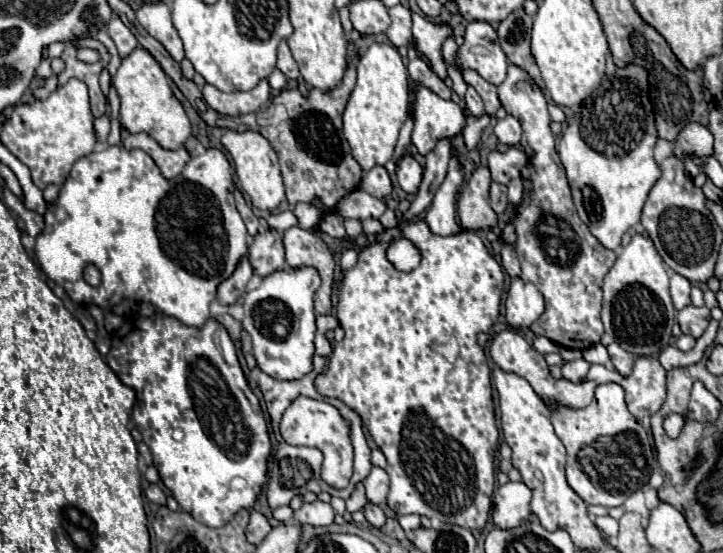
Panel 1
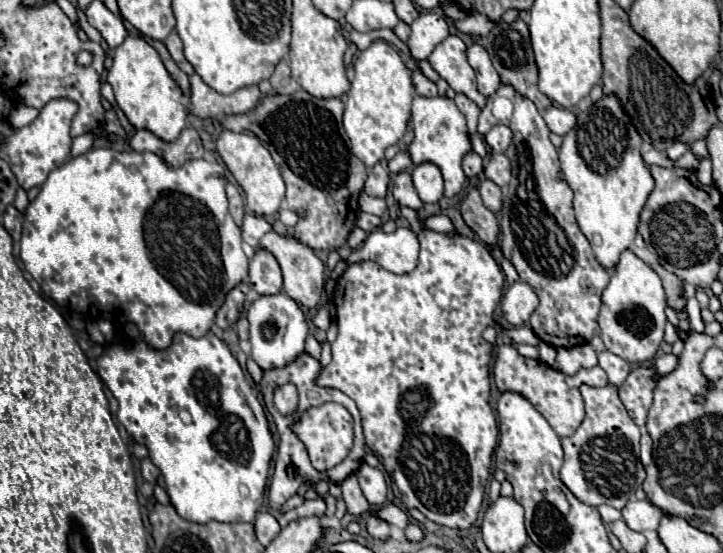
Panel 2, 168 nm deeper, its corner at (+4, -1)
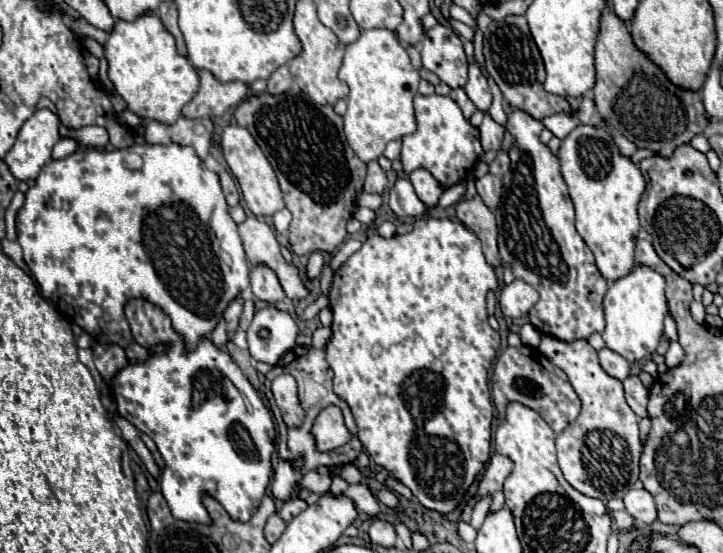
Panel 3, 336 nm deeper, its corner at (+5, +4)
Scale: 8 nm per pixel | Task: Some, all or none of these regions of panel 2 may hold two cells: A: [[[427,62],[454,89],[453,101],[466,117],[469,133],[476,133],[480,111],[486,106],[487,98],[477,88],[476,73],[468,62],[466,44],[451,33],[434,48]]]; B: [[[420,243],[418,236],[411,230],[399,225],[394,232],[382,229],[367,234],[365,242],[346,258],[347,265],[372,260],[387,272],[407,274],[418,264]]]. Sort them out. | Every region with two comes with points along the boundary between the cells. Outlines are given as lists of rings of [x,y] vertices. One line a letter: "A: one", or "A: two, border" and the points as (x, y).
A: two, border (455, 93), (460, 92), (467, 95), (481, 108)
B: one

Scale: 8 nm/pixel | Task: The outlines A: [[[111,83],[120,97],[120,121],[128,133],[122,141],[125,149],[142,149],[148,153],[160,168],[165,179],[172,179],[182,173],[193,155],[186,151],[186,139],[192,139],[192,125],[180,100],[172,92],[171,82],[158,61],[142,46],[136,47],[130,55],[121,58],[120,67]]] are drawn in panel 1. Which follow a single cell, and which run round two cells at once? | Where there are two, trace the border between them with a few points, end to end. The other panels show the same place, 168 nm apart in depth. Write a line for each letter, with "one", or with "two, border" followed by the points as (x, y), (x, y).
A: two, border (130, 134), (146, 132), (168, 149), (187, 145)

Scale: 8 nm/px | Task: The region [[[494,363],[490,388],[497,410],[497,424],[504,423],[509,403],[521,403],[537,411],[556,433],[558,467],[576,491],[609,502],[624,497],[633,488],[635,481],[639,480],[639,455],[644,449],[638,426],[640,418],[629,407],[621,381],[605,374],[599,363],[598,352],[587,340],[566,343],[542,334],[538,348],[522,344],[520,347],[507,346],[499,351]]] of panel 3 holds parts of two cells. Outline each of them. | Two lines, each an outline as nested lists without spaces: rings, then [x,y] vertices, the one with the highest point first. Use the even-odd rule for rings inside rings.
[[[542,334],[538,350],[567,374],[582,405],[577,419],[555,438],[558,467],[565,480],[583,495],[604,502],[624,497],[639,480],[639,455],[642,455],[644,447],[638,426],[640,418],[629,407],[623,384],[605,374],[598,352],[587,340],[566,343]]]
[[[522,344],[520,347],[507,346],[499,351],[494,363],[490,388],[492,402],[497,410],[497,424],[504,423],[506,408],[514,402],[537,411],[556,434],[561,433],[579,416],[581,401],[569,383],[567,374],[550,363],[538,348]]]

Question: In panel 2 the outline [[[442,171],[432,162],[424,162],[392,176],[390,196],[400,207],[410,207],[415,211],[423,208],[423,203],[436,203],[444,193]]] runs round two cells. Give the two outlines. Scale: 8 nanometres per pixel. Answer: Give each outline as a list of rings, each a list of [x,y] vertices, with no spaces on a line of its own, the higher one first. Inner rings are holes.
[[[424,162],[410,170],[414,188],[422,203],[436,203],[444,193],[442,171],[432,162]]]
[[[410,170],[402,171],[392,176],[390,184],[390,196],[400,207],[410,207],[415,211],[423,208],[422,200],[418,197],[412,181]]]

